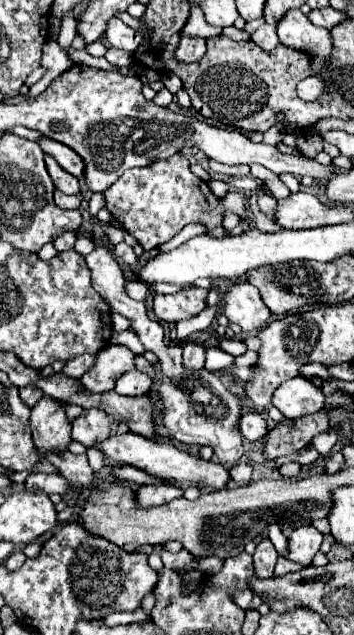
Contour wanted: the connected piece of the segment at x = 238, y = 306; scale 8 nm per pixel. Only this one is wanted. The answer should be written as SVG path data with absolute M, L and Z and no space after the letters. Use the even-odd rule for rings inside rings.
M248 281L234 283L228 287L228 291L224 291L222 315L230 323L236 323L244 333L252 335L270 319L270 311L262 303L258 289L254 289L254 285L250 285Z

